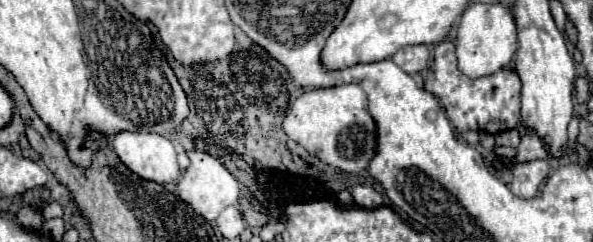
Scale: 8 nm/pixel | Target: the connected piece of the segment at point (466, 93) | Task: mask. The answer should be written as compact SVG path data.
M442 42L434 50L434 62L426 72L424 88L432 92L446 110L446 116L456 126L456 130L476 130L488 134L500 134L510 130L520 120L520 78L516 72L498 70L492 76L484 78L468 78L456 66L454 44Z

